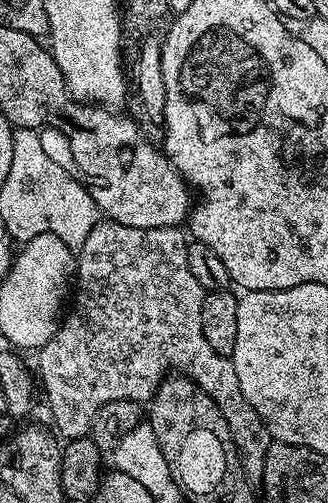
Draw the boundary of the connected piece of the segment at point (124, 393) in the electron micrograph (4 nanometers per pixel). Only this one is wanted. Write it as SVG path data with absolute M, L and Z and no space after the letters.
M100 220L99 224L93 227L93 231L89 231L89 239L85 239L85 243L79 246L77 250L77 276L73 281L75 302L72 305L70 302L65 316L59 322L59 329L53 335L53 339L49 339L49 343L45 343L42 349L38 350L39 373L37 369L37 377L41 382L42 392L43 389L47 392L47 405L51 408L52 419L55 420L56 430L54 429L54 432L63 439L88 436L97 411L101 411L101 407L105 407L105 403L116 401L117 399L129 399L130 401L147 403L150 402L152 395L159 390L159 385L163 382L164 377L168 376L172 371L187 377L193 383L197 383L197 387L201 387L201 391L205 391L205 395L209 395L209 399L213 399L213 403L217 403L217 407L233 435L233 443L239 452L239 462L243 468L243 473L247 476L248 481L259 483L263 479L265 455L273 444L273 438L265 427L265 423L257 415L257 411L253 411L253 407L249 407L245 395L241 395L241 383L237 383L237 371L232 369L230 357L223 357L217 351L213 351L213 347L209 347L209 343L206 342L205 335L201 331L201 303L203 302L205 290L201 287L201 283L197 283L197 279L193 279L193 271L189 271L189 259L187 258L189 241L185 233L185 238L183 238L182 232L184 233L184 230L179 227L170 229L138 229L137 227L125 227L116 221Z

